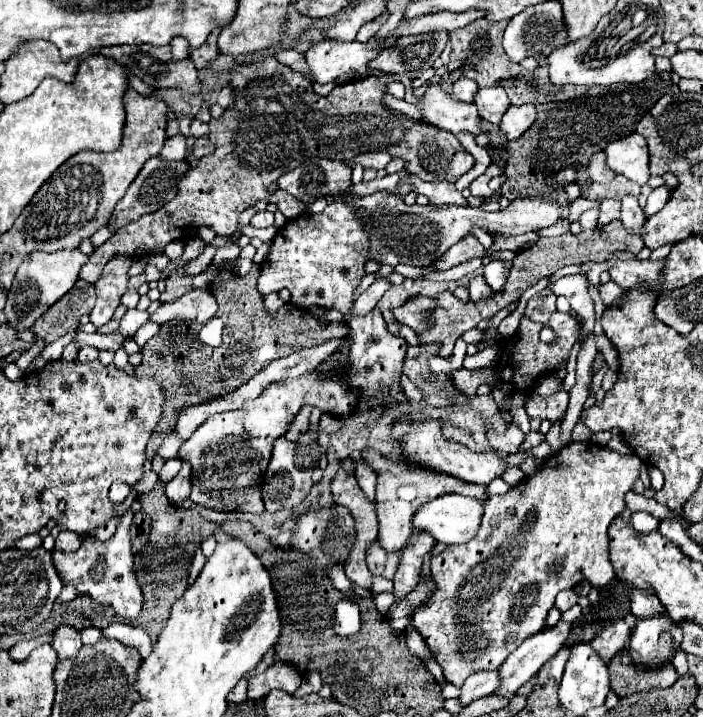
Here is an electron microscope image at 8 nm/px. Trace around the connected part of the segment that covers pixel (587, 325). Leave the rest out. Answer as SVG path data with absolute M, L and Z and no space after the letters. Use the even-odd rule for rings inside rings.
M584 274L558 278L558 282L552 282L552 286L548 286L548 288L556 296L568 298L572 312L580 316L584 330L594 330L594 302L588 294L588 282L586 282Z

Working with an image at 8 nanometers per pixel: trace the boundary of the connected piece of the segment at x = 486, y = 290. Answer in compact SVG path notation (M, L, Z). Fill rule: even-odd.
M476 274L476 276L470 280L468 292L470 292L470 300L472 300L472 302L478 302L478 300L482 300L482 298L490 298L490 296L492 296L492 290L490 290L490 286L484 282L484 276L482 276L482 274Z

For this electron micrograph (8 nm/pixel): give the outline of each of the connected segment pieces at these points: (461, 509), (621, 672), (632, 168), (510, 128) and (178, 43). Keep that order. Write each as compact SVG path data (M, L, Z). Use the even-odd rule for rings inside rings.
M442 494L430 502L424 502L418 512L412 518L412 532L430 532L438 542L444 544L462 544L468 542L480 526L480 518L482 518L482 502L478 502L476 498L466 498L460 494Z
M616 654L610 660L608 672L610 672L610 686L620 698L656 686L668 688L678 680L678 674L672 668L672 664L662 664L658 668L638 668L634 664L624 664L622 654Z
M630 134L626 138L614 140L604 146L604 156L606 156L606 166L614 170L616 174L622 174L636 184L644 186L650 178L648 172L648 150L646 142L640 134Z
M530 104L524 106L510 106L508 112L504 114L502 122L500 122L500 130L506 132L508 140L520 138L534 122L536 118L536 108Z
M174 36L174 40L170 42L170 46L172 46L172 60L174 60L174 62L182 62L184 58L188 58L190 46L188 46L188 42L184 42L180 36Z

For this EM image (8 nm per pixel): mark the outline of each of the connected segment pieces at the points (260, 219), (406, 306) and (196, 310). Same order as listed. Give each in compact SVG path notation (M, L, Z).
M268 210L258 212L258 214L252 216L250 224L252 224L254 228L268 228L268 226L274 226L274 214L268 212Z
M416 296L410 302L404 302L398 308L392 308L392 314L398 322L410 326L416 332L422 332L424 328L428 328L428 320L426 314L434 308L434 300L432 298L424 298L424 296Z
M190 290L182 296L182 320L206 324L216 316L216 298L210 290Z

